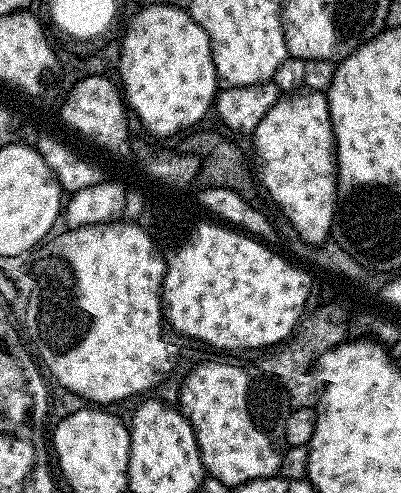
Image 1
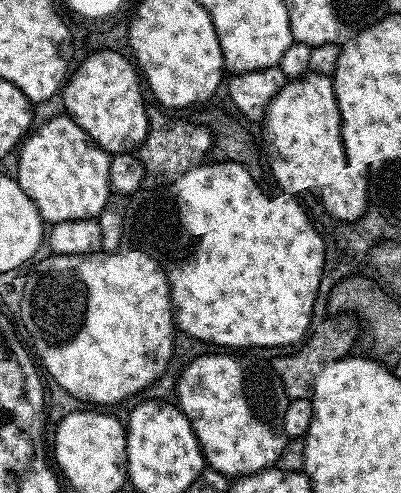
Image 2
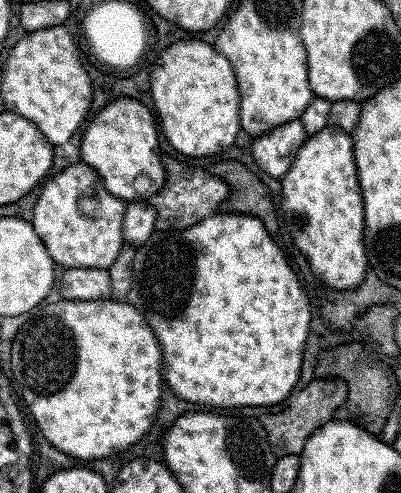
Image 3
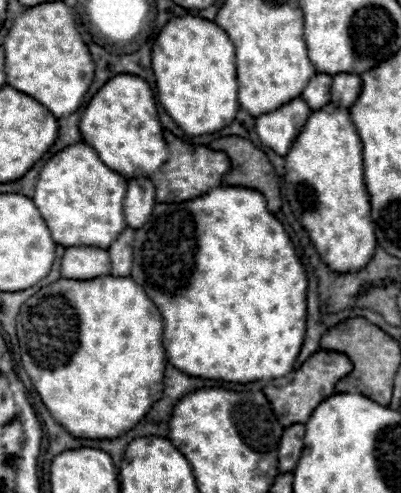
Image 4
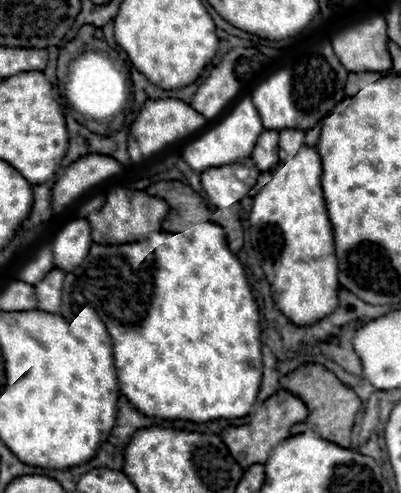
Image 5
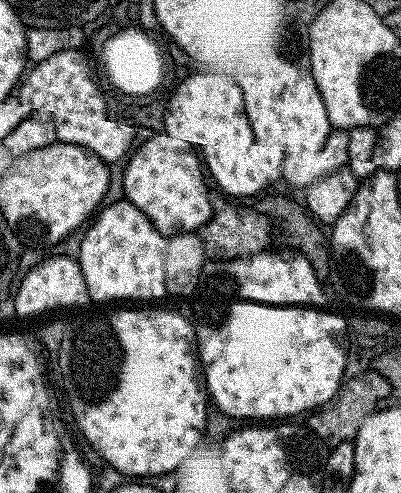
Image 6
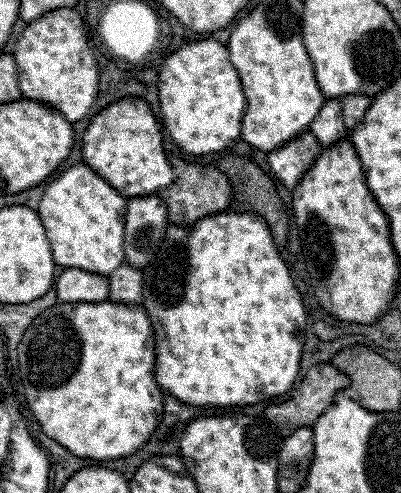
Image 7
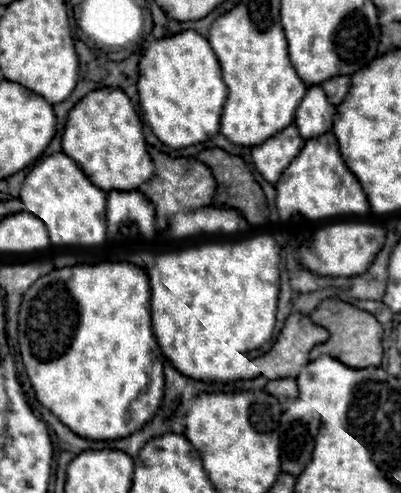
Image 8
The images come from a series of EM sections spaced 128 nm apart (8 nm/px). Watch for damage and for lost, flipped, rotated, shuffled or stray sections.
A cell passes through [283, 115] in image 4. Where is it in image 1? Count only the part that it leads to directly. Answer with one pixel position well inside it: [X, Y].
[243, 107]

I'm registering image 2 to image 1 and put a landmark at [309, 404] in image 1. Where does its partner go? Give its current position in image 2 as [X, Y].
[302, 393]

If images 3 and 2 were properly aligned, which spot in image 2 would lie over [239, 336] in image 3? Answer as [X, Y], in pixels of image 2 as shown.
[250, 283]

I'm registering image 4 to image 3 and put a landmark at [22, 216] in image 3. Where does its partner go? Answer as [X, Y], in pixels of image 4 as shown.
[22, 187]

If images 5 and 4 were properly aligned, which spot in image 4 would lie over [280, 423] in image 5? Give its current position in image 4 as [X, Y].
[322, 385]

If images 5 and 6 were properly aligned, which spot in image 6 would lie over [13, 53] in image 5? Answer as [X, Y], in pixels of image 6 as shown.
[44, 31]

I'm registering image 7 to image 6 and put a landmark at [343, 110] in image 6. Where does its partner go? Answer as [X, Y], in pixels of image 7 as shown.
[334, 72]

